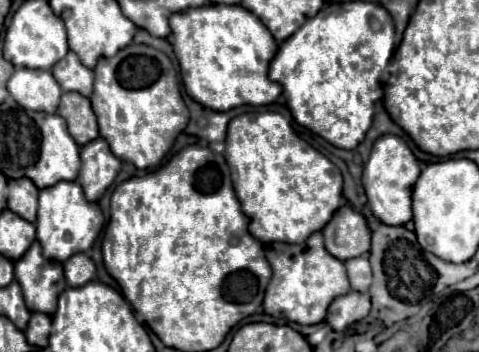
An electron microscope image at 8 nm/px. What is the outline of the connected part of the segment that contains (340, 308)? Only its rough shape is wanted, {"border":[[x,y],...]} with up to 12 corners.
{"border":[[348,292],[330,304],[326,324],[342,332],[364,320],[370,296]]}

